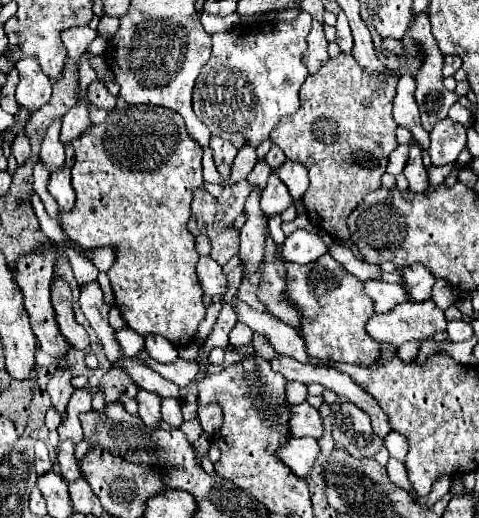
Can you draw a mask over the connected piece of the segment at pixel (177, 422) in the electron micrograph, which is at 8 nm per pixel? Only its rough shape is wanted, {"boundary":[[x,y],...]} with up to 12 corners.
{"boundary":[[163,399],[163,421],[181,427],[179,399]]}

